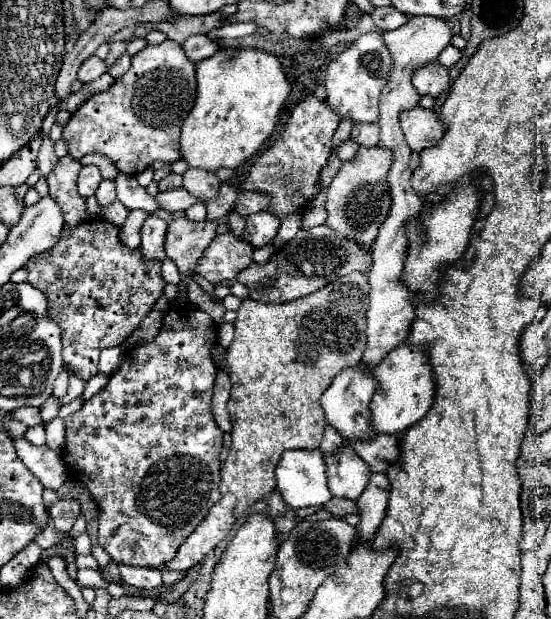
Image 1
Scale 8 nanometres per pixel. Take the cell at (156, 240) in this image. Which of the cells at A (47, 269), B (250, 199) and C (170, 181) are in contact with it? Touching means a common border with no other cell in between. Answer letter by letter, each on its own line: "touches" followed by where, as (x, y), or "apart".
A: touches (147, 257)
B: apart
C: apart

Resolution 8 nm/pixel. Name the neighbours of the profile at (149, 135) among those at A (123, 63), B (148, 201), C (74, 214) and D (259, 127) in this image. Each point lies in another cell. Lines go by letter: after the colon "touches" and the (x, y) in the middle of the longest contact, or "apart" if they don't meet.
A: touches (126, 70)
B: touches (127, 174)
C: touches (73, 157)
D: touches (189, 111)

